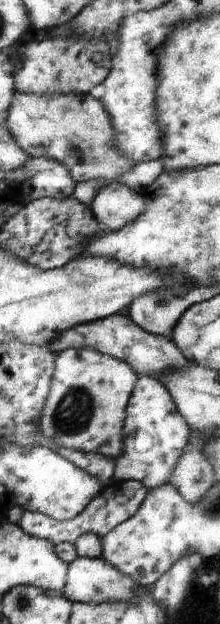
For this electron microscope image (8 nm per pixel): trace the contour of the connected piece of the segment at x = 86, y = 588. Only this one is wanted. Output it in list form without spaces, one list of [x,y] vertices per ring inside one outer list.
[[[75,557],[68,568],[67,586],[64,594],[73,603],[103,604],[103,602],[129,602],[139,596],[142,590],[136,586],[130,576],[121,574],[103,557],[97,559]]]

